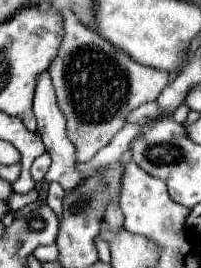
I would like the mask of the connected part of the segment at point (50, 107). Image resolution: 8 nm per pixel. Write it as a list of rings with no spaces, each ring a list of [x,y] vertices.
[[[41,73],[39,79],[37,79],[37,91],[35,91],[35,101],[33,101],[33,111],[35,111],[35,117],[37,117],[37,133],[41,135],[45,147],[47,147],[47,153],[51,155],[53,163],[51,163],[51,169],[47,171],[45,175],[45,181],[51,183],[51,181],[59,181],[63,185],[65,191],[73,191],[77,185],[81,185],[81,181],[85,181],[87,173],[79,171],[77,169],[77,159],[75,159],[75,145],[69,141],[67,137],[67,131],[65,131],[65,117],[61,113],[61,109],[57,107],[57,101],[55,101],[55,89],[53,89],[53,83],[49,79],[49,73]]]

